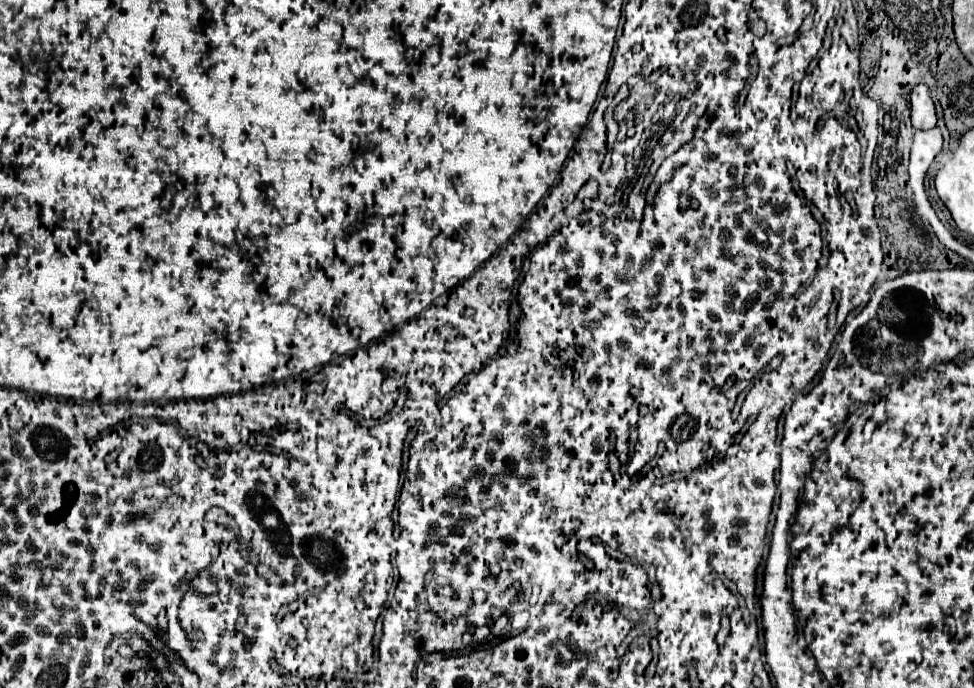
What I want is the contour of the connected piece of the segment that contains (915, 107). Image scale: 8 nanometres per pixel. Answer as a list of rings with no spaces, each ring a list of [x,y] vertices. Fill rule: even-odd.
[[[918,84],[912,90],[910,106],[912,106],[912,126],[916,130],[936,128],[936,122],[938,122],[936,108],[934,108],[934,100],[930,96],[930,88],[926,84]]]

